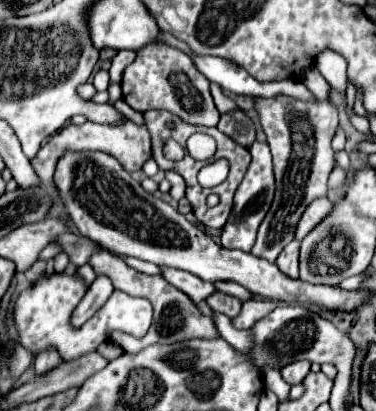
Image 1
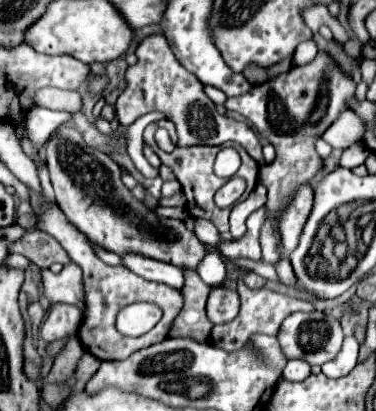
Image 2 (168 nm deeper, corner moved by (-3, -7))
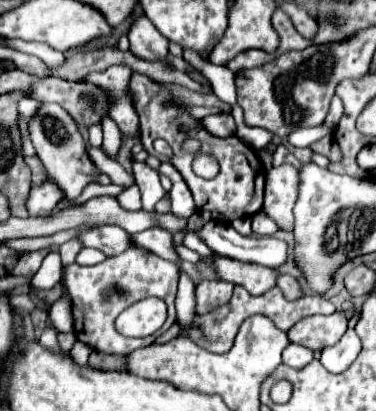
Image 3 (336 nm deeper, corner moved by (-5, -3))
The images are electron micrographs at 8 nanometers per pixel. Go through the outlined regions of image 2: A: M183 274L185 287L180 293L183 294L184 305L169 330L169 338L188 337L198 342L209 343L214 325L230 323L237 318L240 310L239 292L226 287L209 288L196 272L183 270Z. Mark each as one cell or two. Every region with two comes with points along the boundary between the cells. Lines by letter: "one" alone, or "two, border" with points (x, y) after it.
A: two, border (211, 288), (206, 299), (205, 311), (206, 316), (214, 324)

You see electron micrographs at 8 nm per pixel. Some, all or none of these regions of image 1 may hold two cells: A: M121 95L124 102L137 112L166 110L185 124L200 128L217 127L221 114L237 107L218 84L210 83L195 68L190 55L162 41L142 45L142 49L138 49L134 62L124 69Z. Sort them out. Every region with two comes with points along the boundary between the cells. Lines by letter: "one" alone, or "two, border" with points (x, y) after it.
A: two, border (210, 83), (208, 85), (209, 92), (215, 107), (221, 113)

